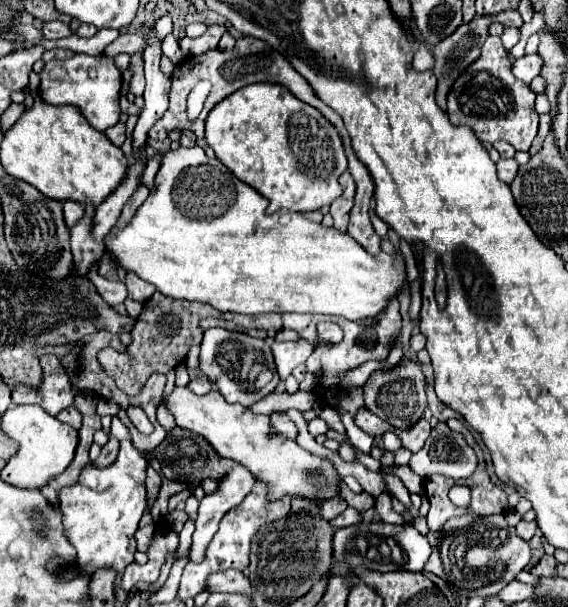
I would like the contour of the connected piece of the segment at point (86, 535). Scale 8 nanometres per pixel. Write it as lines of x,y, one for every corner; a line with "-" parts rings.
113,417
111,435
115,435
121,443
117,461
101,469
89,463
81,469
75,485
59,489
63,525
71,545
77,549
79,575
93,575
97,569
115,569
117,573
123,573
125,567
133,563
133,555
137,551
135,531
147,511
147,459
133,447
127,427
121,425
117,417

